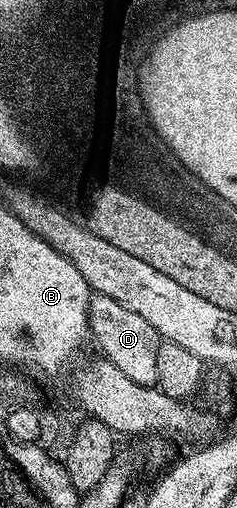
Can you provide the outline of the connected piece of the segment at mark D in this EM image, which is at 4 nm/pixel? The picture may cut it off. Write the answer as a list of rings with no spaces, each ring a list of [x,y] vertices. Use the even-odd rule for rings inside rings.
[[[93,294],[88,301],[88,329],[94,343],[96,339],[100,346],[99,354],[118,365],[118,369],[122,369],[122,373],[126,373],[130,381],[138,381],[138,385],[147,387],[156,386],[158,349],[162,340],[150,321],[138,317],[138,313],[126,309],[126,305],[118,305],[114,297]]]

